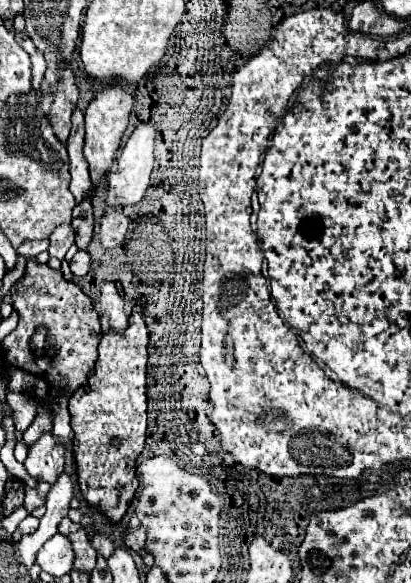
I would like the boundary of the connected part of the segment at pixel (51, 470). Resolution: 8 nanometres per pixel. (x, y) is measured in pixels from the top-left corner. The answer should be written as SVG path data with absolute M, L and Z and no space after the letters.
M43 434L31 448L27 454L25 470L29 472L29 476L37 478L39 482L47 482L53 484L57 482L57 478L63 472L63 454L65 454L65 446L57 444L55 438L51 434Z

